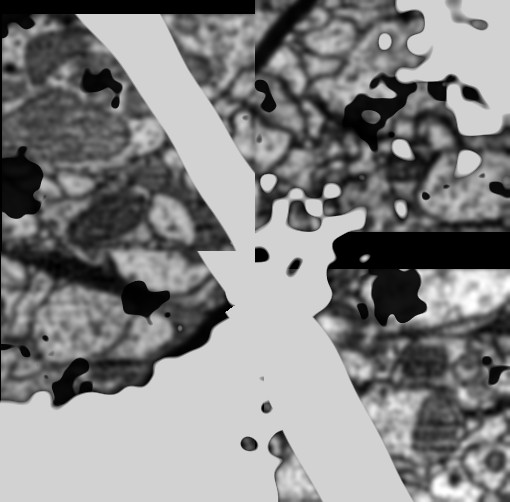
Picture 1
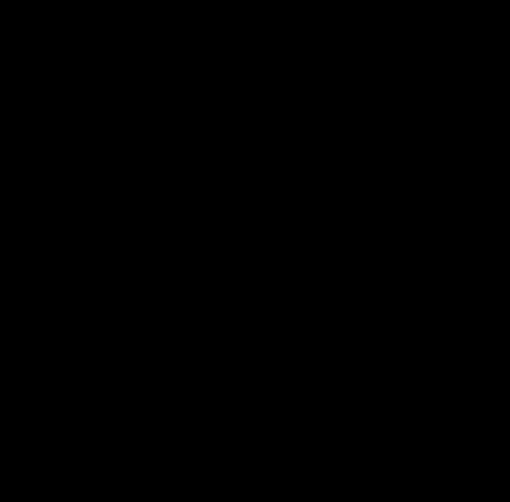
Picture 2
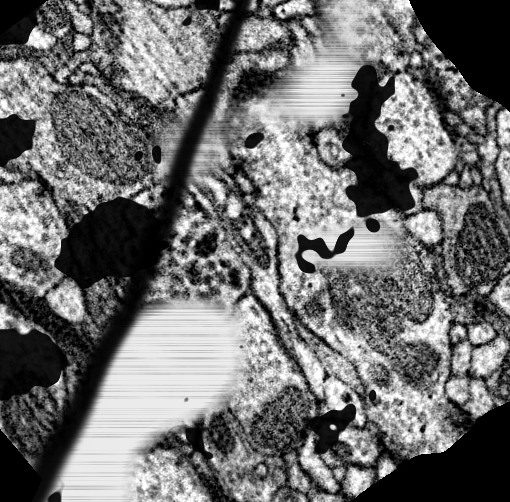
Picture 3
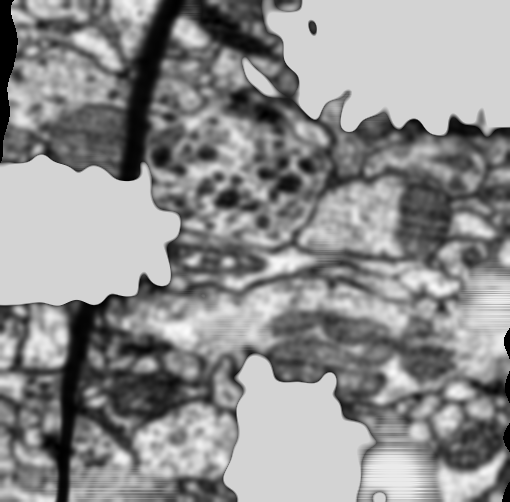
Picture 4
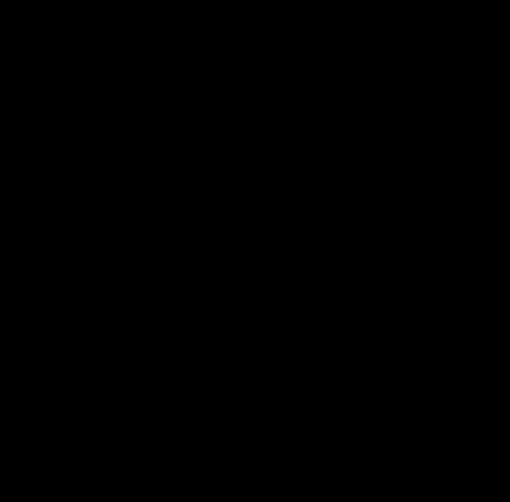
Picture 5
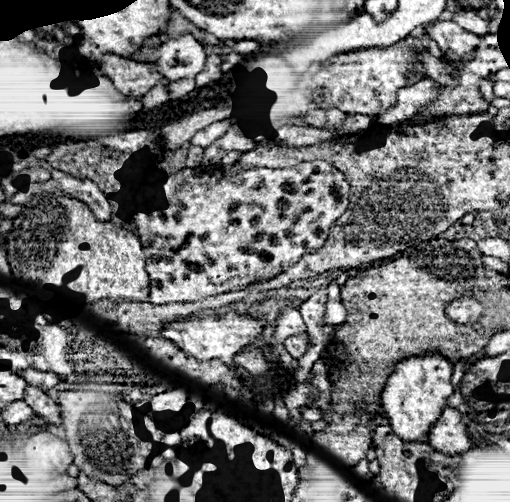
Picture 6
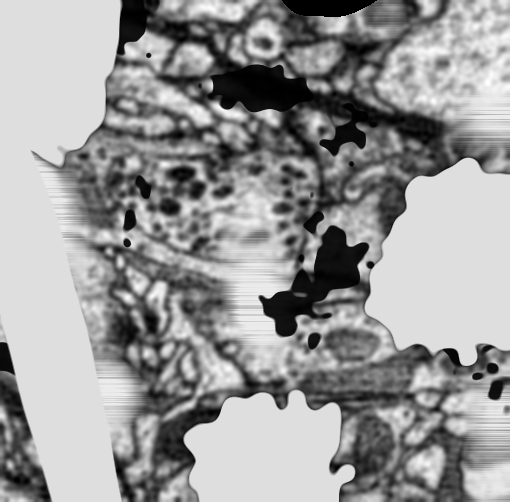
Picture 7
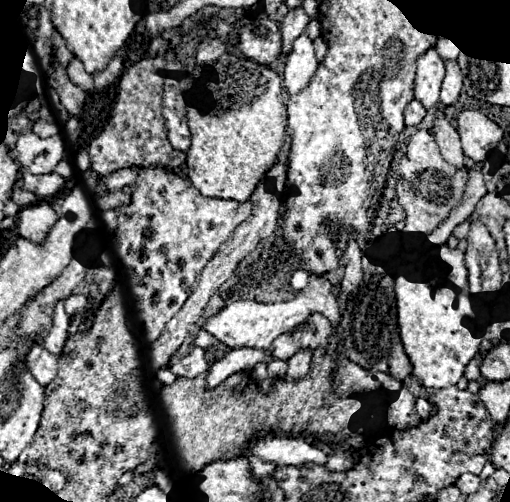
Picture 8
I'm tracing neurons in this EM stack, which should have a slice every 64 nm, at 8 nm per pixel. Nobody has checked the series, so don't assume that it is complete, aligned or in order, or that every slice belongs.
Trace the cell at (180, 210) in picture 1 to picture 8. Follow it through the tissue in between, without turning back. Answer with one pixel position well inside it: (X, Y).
(479, 135)

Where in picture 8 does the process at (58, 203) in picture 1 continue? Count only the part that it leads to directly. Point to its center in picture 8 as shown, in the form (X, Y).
(430, 188)

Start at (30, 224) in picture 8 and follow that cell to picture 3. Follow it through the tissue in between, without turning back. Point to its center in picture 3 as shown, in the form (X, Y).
(66, 299)

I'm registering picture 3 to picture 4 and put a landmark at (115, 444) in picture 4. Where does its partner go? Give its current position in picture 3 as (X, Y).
(377, 59)

